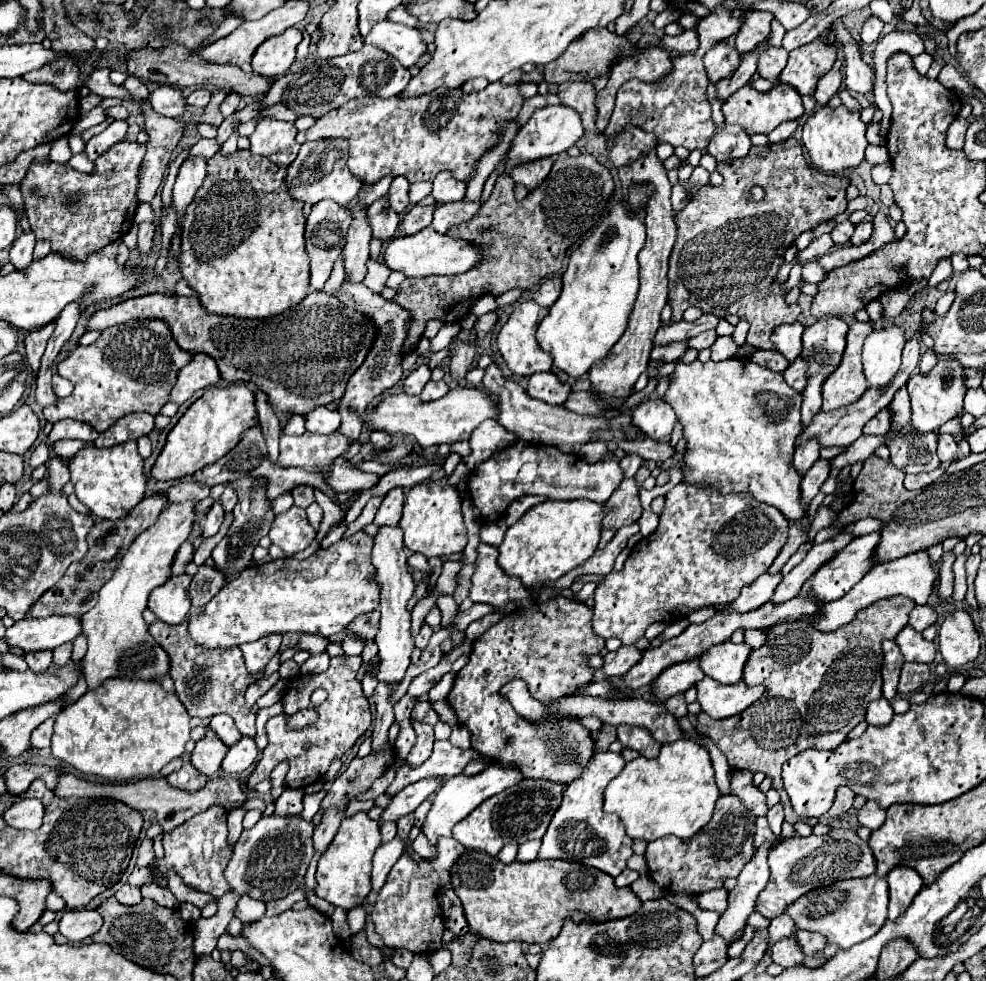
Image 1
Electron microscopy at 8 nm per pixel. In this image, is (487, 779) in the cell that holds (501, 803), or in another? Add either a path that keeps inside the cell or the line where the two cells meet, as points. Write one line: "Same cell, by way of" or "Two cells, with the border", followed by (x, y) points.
Two cells, with the border (453, 829), (458, 822), (469, 816), (470, 812), (481, 806), (484, 800), (489, 800), (492, 796), (503, 792), (506, 788), (511, 788), (523, 779)

